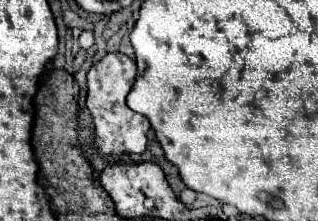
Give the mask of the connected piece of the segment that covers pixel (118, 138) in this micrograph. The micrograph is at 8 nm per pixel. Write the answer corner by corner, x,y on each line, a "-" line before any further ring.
107,53
87,73
87,99
85,107
93,121
93,149
105,165
121,163
123,155
139,155
147,149
149,121
127,107
127,95
135,83
137,65
123,53

